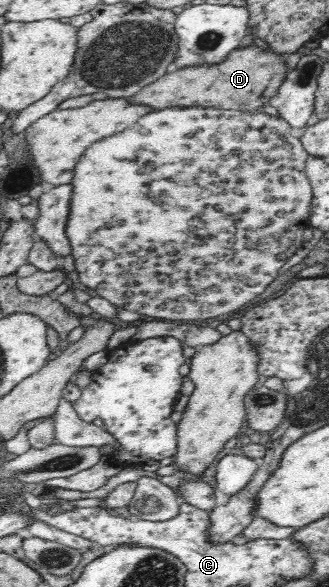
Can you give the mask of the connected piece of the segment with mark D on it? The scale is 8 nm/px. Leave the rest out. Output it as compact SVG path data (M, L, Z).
M257 45L251 47L240 47L232 50L224 63L216 65L203 65L198 67L187 67L182 69L170 69L158 80L150 82L148 86L140 89L140 92L130 96L127 101L130 104L143 104L153 108L154 111L164 110L171 106L200 105L206 108L221 108L228 111L256 111L268 104L283 83L286 73L290 71L285 63L283 54L276 54L273 50L264 51Z

